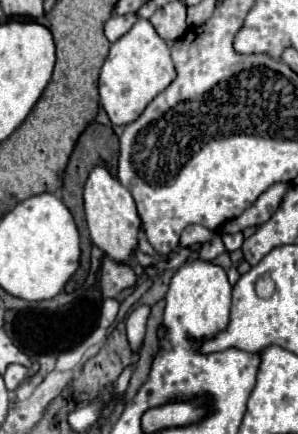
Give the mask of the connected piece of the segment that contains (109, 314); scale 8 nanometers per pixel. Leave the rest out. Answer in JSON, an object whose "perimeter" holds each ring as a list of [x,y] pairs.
{"perimeter":[[[107,298],[103,300],[103,308],[101,308],[101,316],[103,316],[103,328],[109,328],[117,316],[119,310],[119,302],[115,298]]]}

